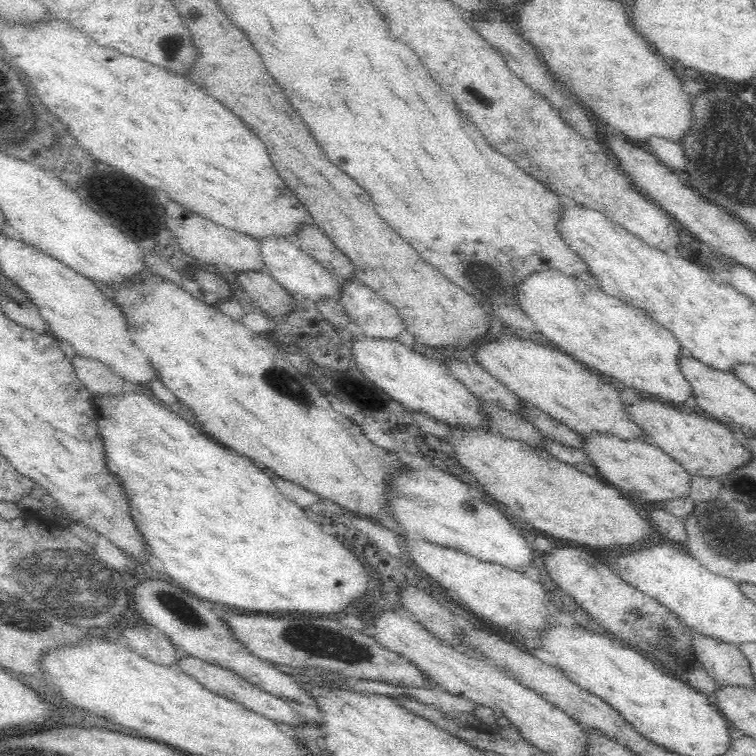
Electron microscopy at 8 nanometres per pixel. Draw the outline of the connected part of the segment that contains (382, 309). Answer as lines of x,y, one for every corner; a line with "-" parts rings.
344,283
344,294
340,299
346,312
350,315
352,323
358,326
358,333
362,337
374,340
392,340
402,337
405,334
405,325
402,323
402,317
399,315
396,307
388,304
382,298
376,296
374,291
370,290
362,283

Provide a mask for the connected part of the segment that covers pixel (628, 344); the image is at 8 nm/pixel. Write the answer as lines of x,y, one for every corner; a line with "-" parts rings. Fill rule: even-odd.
554,270
530,276
528,284
522,284
518,298
521,309
526,310
527,316
534,320
534,324
542,330
546,338
558,344
555,347
580,361
593,372
598,370
606,374
604,378
610,378
619,387
628,387
629,390
656,396
657,401
680,409
686,404
686,400
694,396
694,387
681,369
681,358
688,352
677,338
646,315
642,309
608,296
598,285
588,283
582,278
568,278

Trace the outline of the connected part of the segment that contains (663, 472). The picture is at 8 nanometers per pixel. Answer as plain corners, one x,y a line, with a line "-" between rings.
594,435
586,439
588,456
600,468
606,483
617,487
633,499
656,503
691,496
694,474
690,474
682,464
656,444
624,441
612,435

